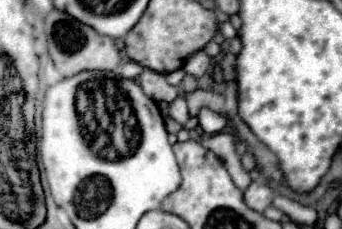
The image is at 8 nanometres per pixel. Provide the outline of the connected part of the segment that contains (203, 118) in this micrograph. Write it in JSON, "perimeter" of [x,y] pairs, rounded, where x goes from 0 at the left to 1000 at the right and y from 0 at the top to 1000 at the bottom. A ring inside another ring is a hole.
{"perimeter":[[[591,467],[585,493],[579,493],[579,546],[591,555],[596,581],[626,590],[626,581],[643,581],[661,555],[661,520],[649,502],[614,485],[608,467]]]}

